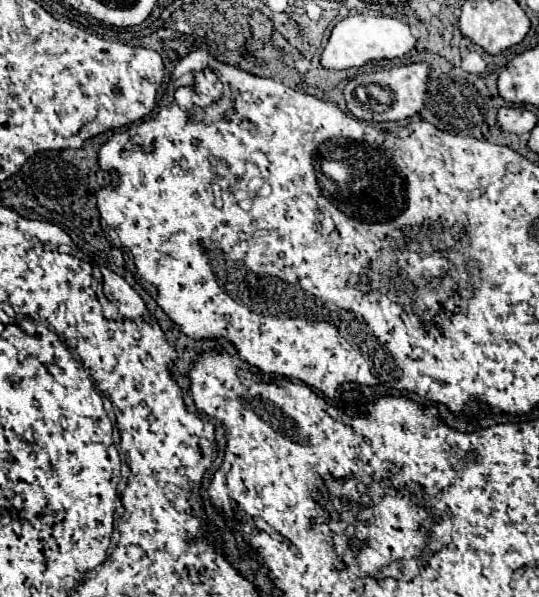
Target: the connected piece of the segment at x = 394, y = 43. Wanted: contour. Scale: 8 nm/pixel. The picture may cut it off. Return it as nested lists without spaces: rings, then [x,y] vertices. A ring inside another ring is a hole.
[[[348,16],[340,20],[330,40],[322,52],[322,66],[334,68],[334,70],[346,70],[354,66],[362,66],[370,60],[384,60],[384,58],[400,58],[406,52],[410,52],[416,46],[418,38],[412,34],[410,26],[402,20],[390,18],[390,16]]]

